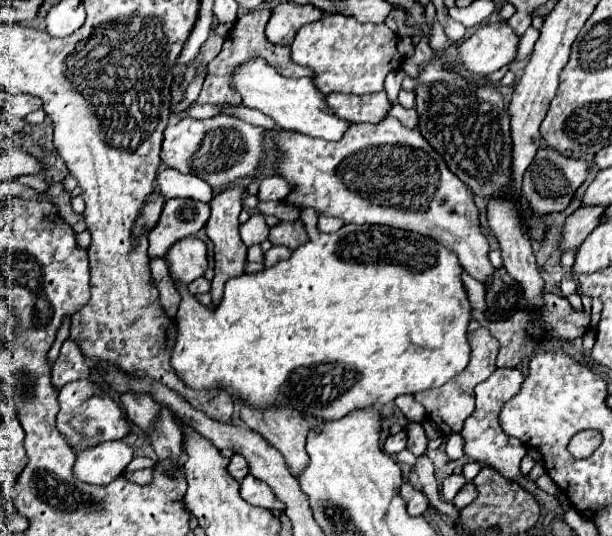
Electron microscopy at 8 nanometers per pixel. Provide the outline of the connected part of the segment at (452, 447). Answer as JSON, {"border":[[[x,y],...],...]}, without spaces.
{"border":[[[451,433],[449,439],[447,439],[447,445],[445,445],[445,451],[451,459],[459,459],[463,457],[463,437],[461,433]]]}

